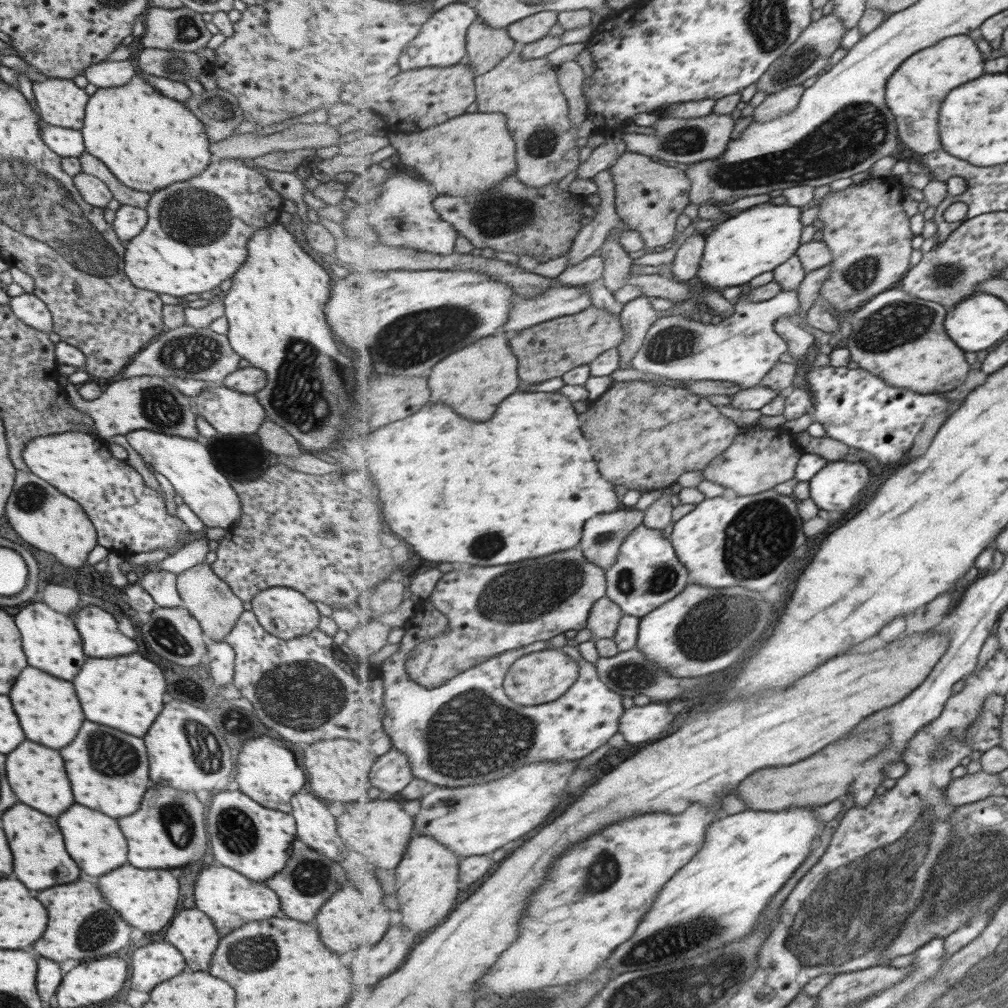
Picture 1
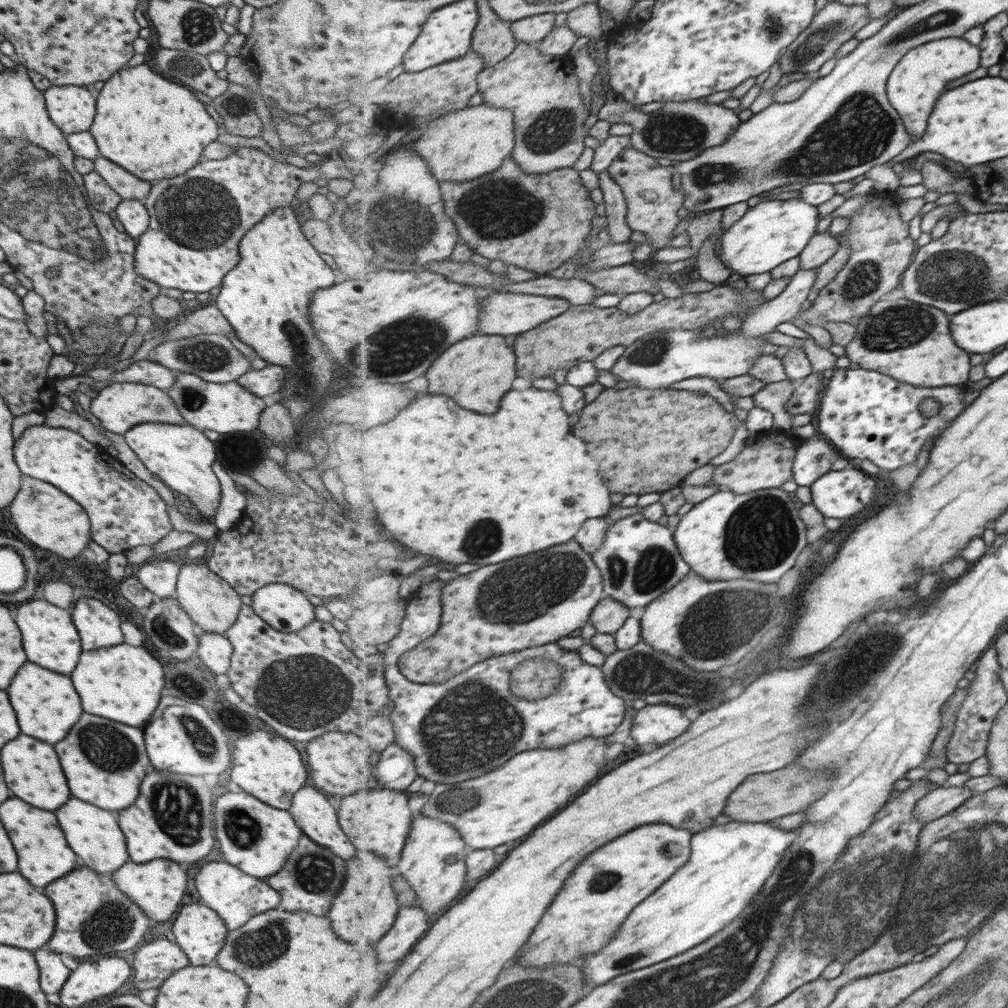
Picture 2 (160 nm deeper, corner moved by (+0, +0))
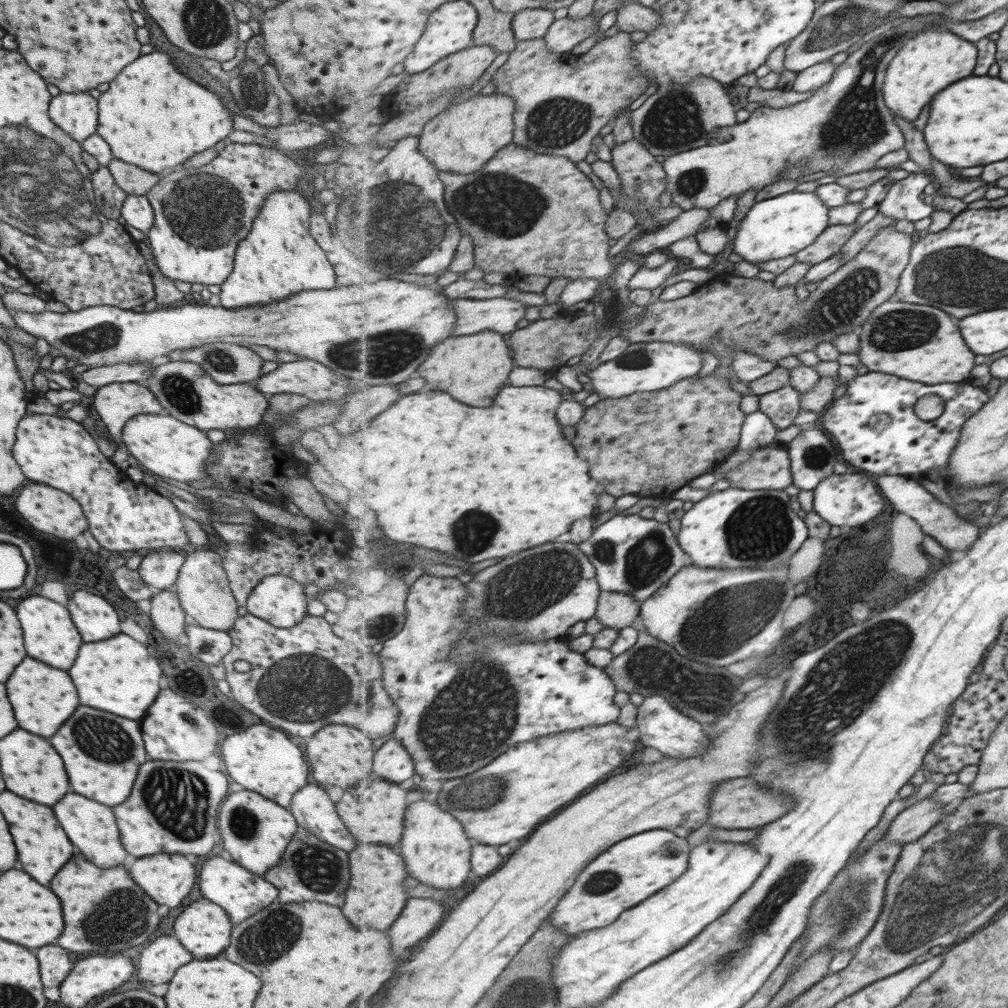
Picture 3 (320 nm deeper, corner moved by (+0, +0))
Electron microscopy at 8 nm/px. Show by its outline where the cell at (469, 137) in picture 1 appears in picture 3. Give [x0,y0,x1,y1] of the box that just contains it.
[420,93,516,174]

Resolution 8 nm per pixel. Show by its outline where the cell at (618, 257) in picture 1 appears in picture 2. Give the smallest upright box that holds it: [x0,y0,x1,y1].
[599,170,633,243]

